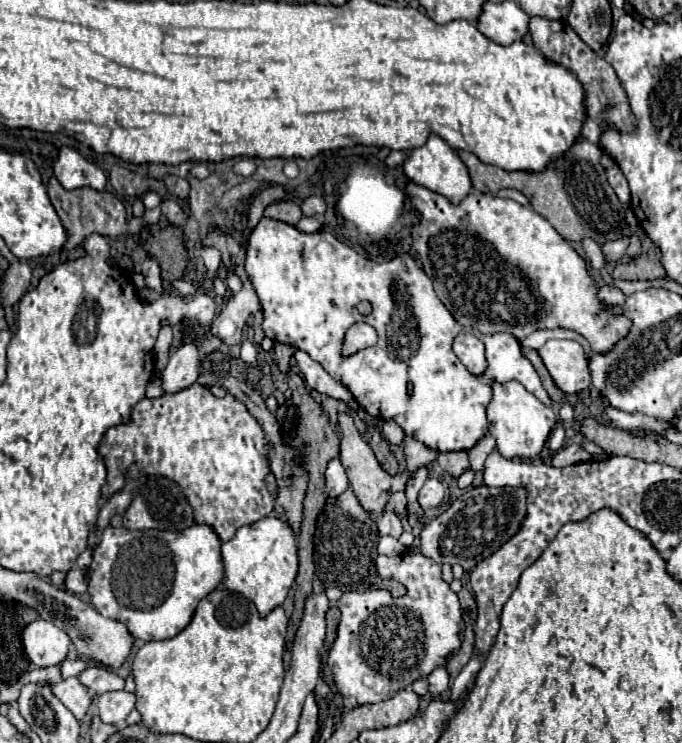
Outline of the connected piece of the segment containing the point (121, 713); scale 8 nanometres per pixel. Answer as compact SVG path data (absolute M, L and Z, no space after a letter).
M126 691L102 693L98 699L98 715L108 725L116 721L124 721L134 709L134 703L136 703L134 693L126 693Z

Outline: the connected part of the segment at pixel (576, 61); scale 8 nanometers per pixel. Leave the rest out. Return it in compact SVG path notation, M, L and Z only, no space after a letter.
M530 17L530 35L534 45L552 61L564 65L572 73L578 75L586 89L586 123L582 129L582 135L592 141L594 145L600 145L600 137L606 129L616 129L622 133L634 133L636 131L636 117L632 117L632 107L628 105L628 95L624 93L624 87L620 85L620 79L616 77L616 71L612 65L608 65L600 55L596 55L566 21L552 21L544 17Z

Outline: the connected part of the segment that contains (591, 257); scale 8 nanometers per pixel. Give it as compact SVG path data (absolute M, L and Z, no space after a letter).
M584 239L582 247L584 247L584 251L586 251L586 257L588 257L588 263L590 263L592 269L594 269L594 267L604 267L604 257L602 257L600 245L598 245L596 241Z

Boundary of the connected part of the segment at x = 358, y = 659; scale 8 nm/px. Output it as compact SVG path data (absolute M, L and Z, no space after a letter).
M402 553L396 557L378 555L376 573L380 579L394 579L406 585L406 597L392 597L390 591L366 589L366 591L346 591L336 607L342 617L338 623L336 639L328 653L328 667L334 673L334 683L342 697L354 697L362 703L378 703L392 697L398 689L406 689L418 677L428 677L432 669L444 665L450 653L460 649L460 631L462 631L462 611L456 593L442 581L440 565L420 553Z

